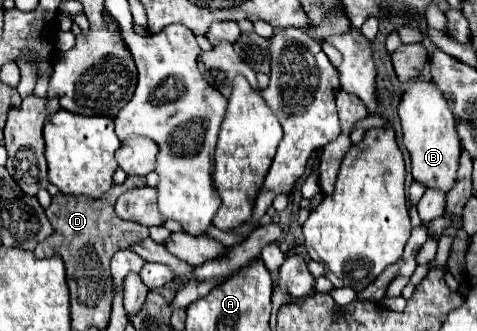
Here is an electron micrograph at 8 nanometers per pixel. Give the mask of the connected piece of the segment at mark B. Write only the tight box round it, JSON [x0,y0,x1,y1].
[398,79,460,191]

